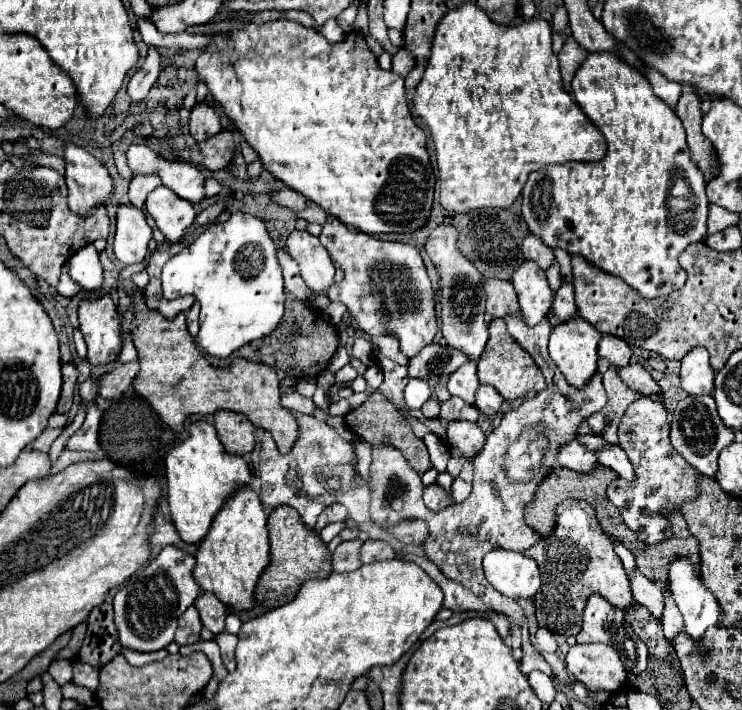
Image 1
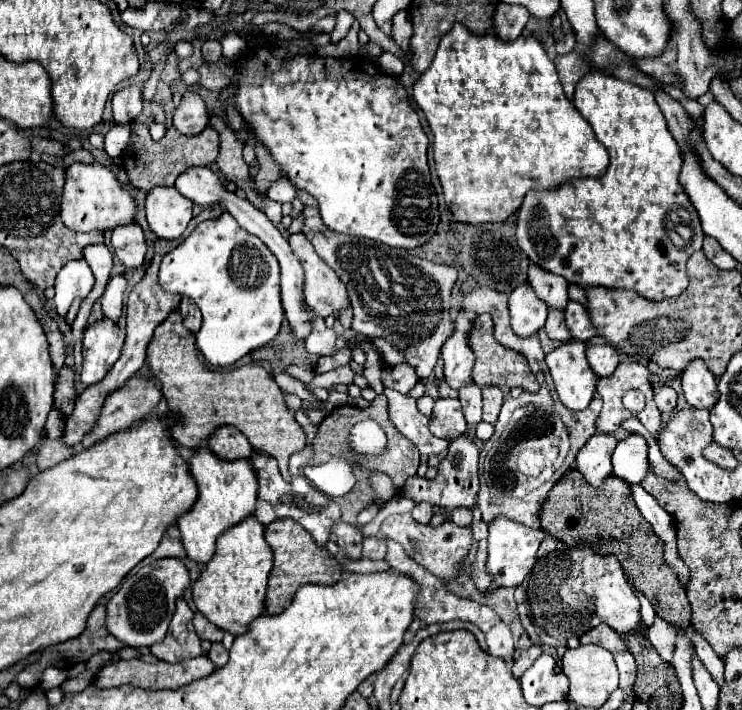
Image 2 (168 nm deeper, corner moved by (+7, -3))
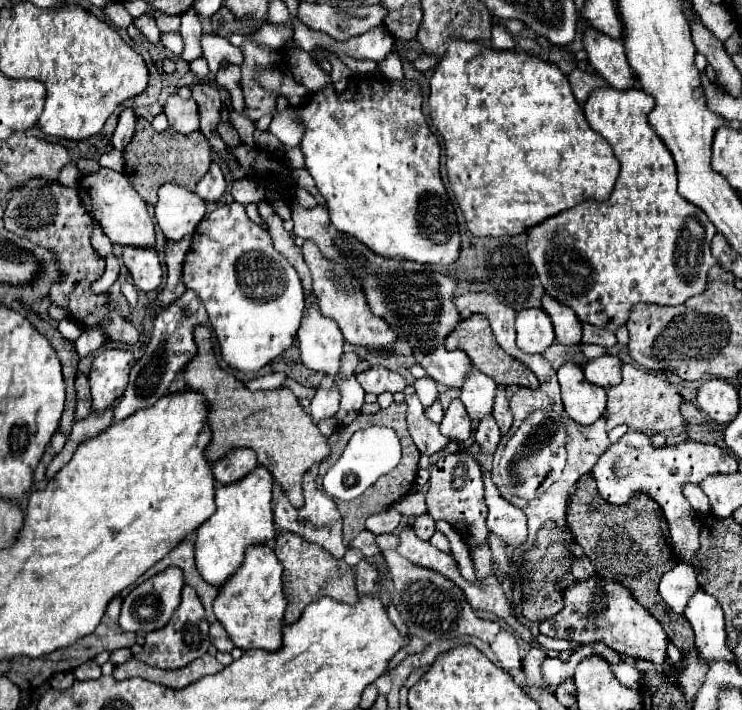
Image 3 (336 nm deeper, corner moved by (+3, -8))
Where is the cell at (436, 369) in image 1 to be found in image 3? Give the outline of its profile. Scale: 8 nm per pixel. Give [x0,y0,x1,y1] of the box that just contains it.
[357,366,405,394]

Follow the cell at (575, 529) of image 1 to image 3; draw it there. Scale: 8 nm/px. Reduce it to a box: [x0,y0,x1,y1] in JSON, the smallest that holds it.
[539,578,667,664]

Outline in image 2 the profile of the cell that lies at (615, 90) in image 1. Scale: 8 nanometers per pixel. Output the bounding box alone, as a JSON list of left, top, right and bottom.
[517,71,703,301]

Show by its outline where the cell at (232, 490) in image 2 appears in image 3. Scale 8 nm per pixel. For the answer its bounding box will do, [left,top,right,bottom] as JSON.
[195,466,277,586]

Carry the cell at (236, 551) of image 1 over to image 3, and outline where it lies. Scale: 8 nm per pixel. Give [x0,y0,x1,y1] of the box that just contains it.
[213,544,287,652]

